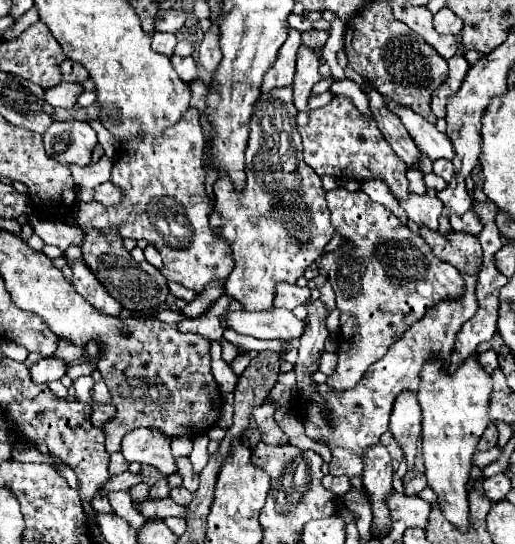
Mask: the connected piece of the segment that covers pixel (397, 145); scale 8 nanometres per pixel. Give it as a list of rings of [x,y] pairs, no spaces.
[[[375,89],[369,91],[369,107],[373,111],[373,117],[379,125],[379,131],[383,133],[383,137],[387,139],[387,143],[391,145],[391,149],[411,167],[411,169],[421,169],[419,161],[421,161],[421,151],[417,149],[417,145],[413,143],[411,135],[407,133],[407,129],[403,127],[403,123],[399,121],[397,115],[393,115],[385,103],[381,93],[377,93]]]

